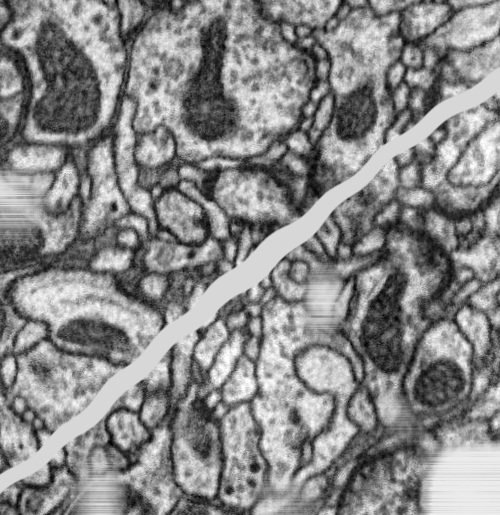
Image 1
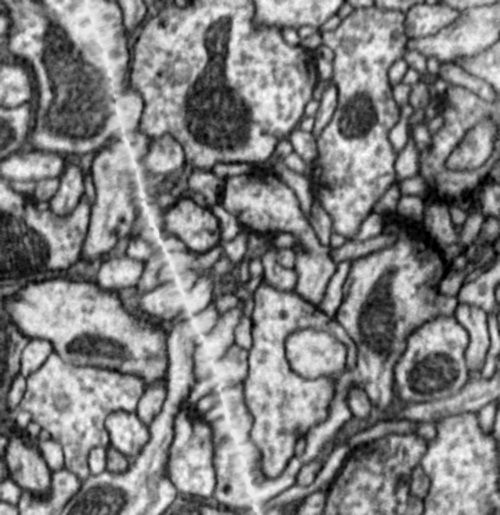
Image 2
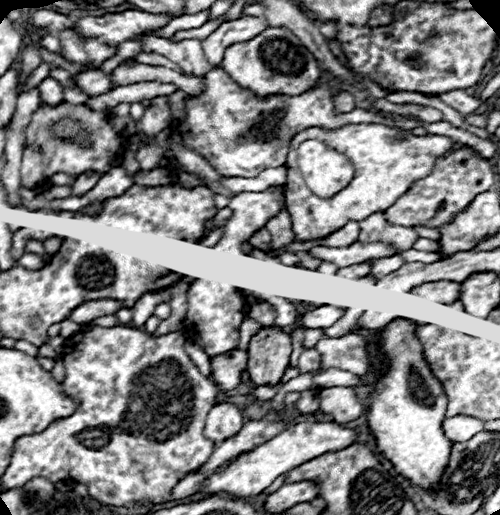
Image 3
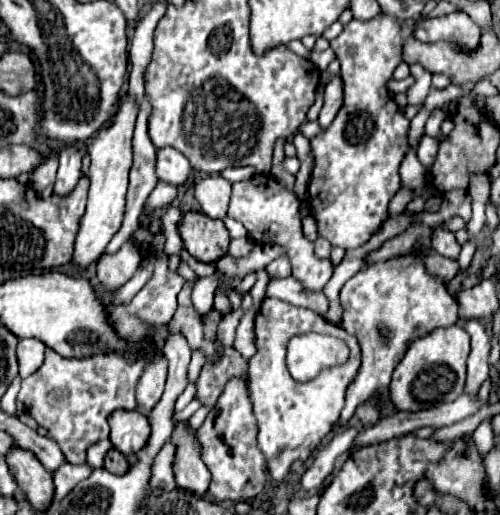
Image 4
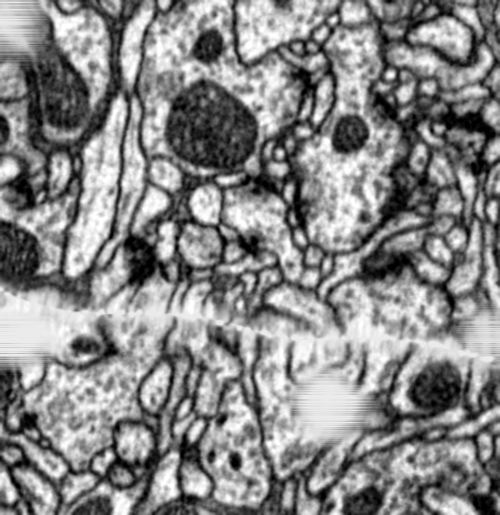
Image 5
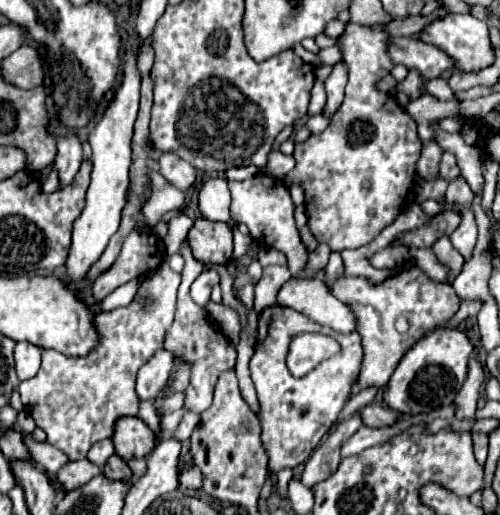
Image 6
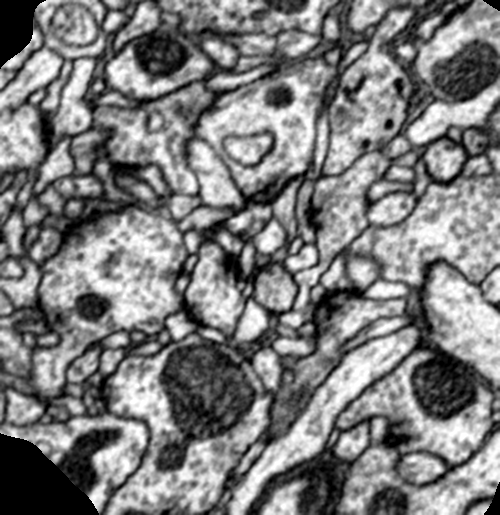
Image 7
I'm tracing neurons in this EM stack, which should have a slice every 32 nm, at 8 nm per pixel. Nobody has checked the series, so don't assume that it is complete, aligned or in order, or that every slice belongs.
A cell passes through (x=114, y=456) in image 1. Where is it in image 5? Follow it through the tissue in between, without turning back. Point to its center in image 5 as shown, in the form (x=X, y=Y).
(x=121, y=476)

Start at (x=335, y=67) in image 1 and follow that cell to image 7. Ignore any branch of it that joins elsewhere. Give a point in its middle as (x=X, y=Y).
(x=116, y=270)

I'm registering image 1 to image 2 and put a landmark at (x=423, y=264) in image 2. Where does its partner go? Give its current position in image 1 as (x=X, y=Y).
(x=427, y=272)

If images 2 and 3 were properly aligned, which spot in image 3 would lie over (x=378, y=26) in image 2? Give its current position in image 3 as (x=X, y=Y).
(x=3, y=305)

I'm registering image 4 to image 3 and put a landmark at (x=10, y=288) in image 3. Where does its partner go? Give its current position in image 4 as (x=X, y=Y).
(x=390, y=45)

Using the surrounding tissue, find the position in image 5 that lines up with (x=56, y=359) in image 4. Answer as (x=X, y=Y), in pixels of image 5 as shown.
(x=59, y=369)

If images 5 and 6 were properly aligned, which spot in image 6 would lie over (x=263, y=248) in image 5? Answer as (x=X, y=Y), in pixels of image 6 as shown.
(x=271, y=243)

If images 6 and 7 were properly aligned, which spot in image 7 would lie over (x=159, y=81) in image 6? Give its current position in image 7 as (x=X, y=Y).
(x=237, y=456)

